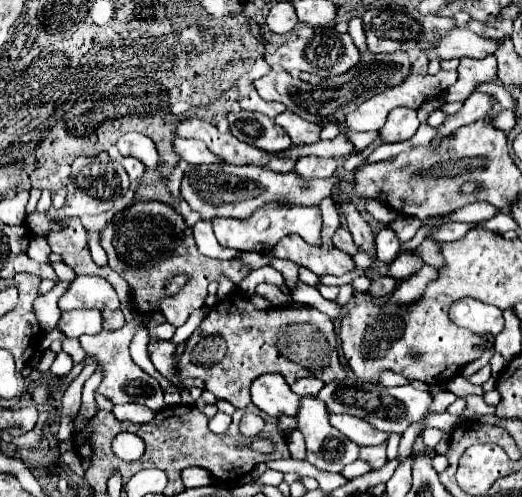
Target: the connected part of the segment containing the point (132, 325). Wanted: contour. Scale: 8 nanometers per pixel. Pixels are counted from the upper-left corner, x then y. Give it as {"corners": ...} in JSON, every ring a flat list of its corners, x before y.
{"corners":[[133,319,133,321,125,323,125,327,121,327,117,331,105,331,103,329,97,335,83,335,79,341,81,341,81,347,87,353,91,353,105,369,105,375,103,375,101,385,97,387,97,393,107,397,111,403,139,403,139,405,147,405,153,411,159,411,163,407,163,389,159,387,157,379,147,375,129,357,129,343,135,337,137,327,139,327,139,321]]}

